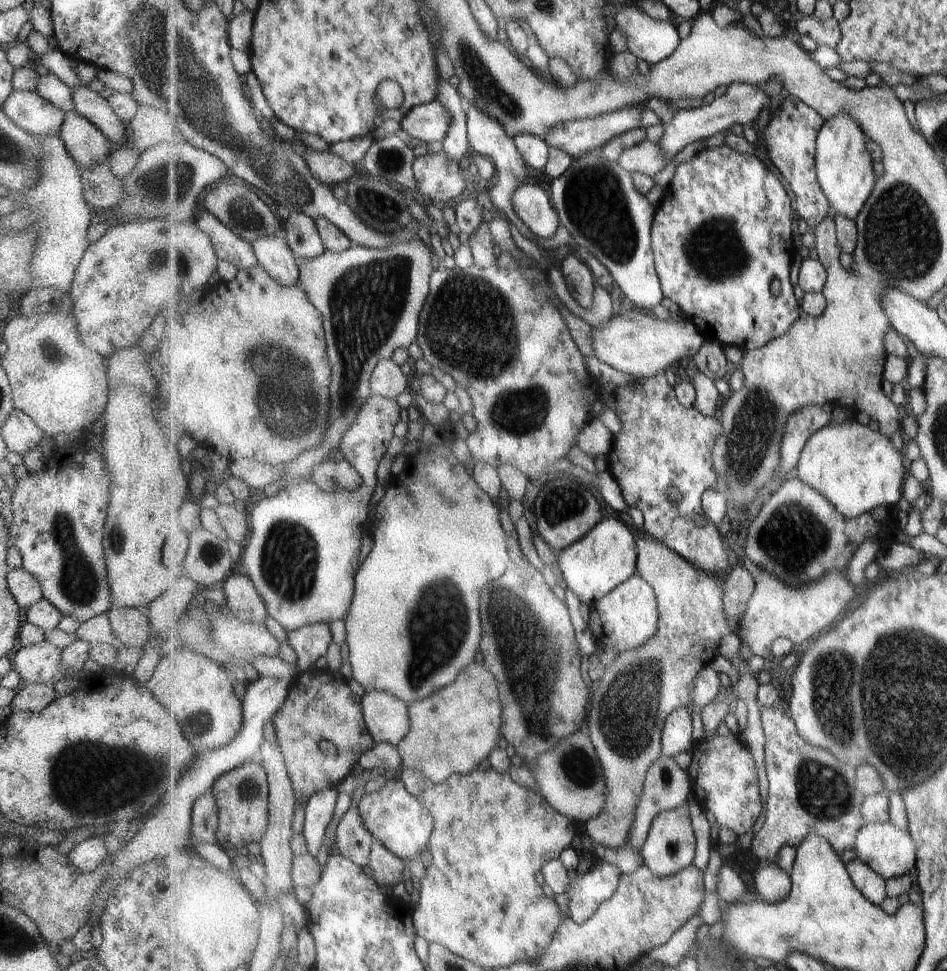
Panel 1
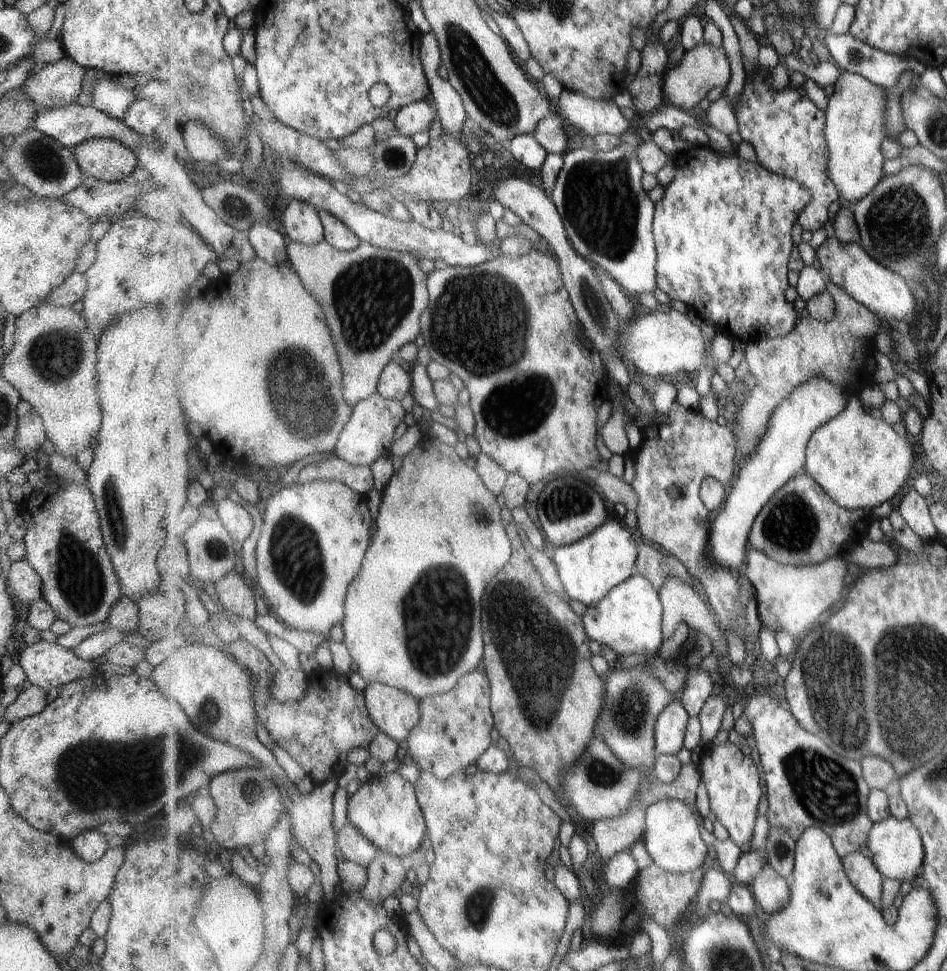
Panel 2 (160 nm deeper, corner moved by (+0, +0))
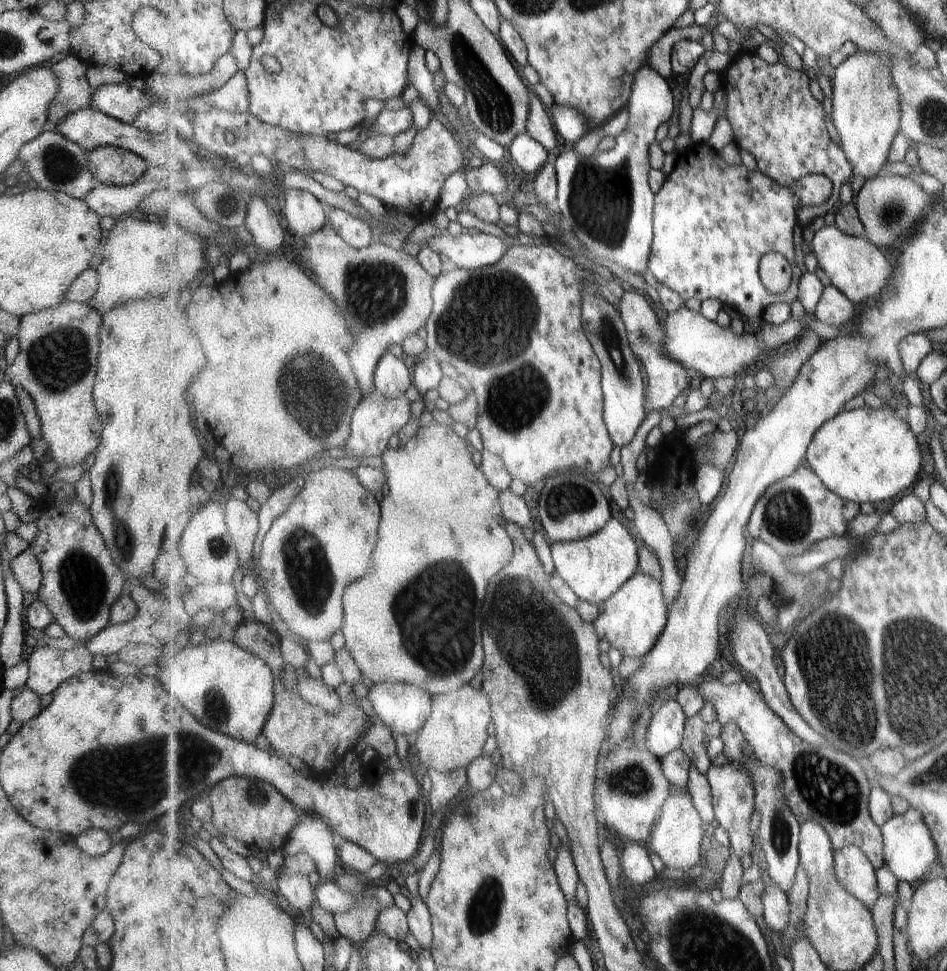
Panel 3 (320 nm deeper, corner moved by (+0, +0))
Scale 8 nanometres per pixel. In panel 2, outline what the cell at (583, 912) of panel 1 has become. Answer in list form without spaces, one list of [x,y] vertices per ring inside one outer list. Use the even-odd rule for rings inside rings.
[[[628,851],[616,854],[609,859],[603,868],[605,874],[605,882],[609,888],[619,887],[629,889],[636,882],[641,870],[633,855]]]

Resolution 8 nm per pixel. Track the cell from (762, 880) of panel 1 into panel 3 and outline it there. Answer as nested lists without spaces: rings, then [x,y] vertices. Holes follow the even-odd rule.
[[[772,881],[763,886],[762,901],[766,924],[781,935],[790,925],[790,902],[785,892]]]

